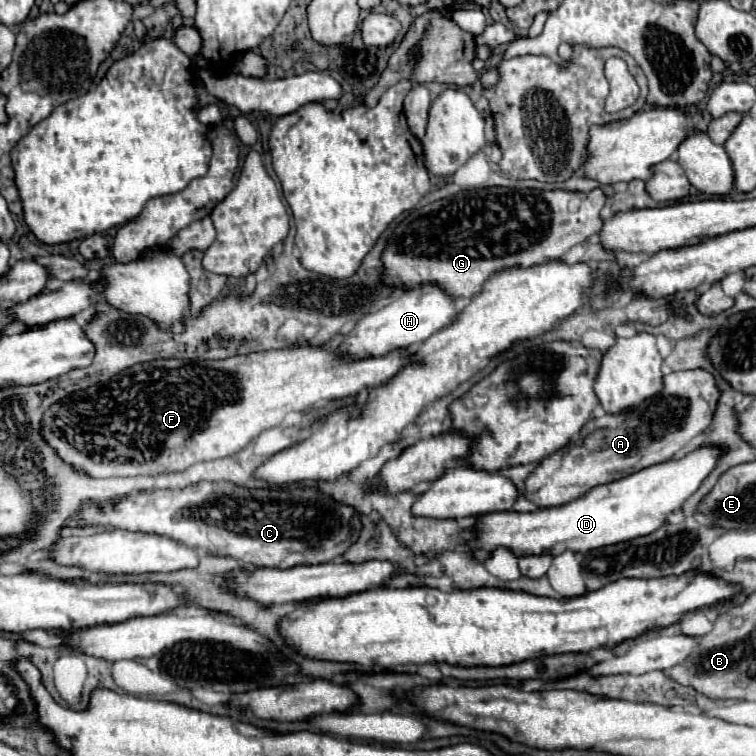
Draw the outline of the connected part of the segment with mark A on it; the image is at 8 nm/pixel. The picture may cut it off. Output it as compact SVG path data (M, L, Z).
M702 369L664 375L662 383L664 383L662 391L654 397L648 397L640 405L636 405L628 411L622 411L622 413L614 413L614 415L606 413L602 417L590 419L584 425L580 439L570 441L566 447L544 457L534 467L534 471L524 479L524 497L528 501L536 503L538 507L556 507L556 505L564 505L564 503L570 503L570 501L582 497L586 491L590 491L596 485L612 483L612 481L618 481L632 473L638 473L646 467L670 461L690 439L694 439L698 433L702 433L710 425L720 391L714 383L714 377Z

